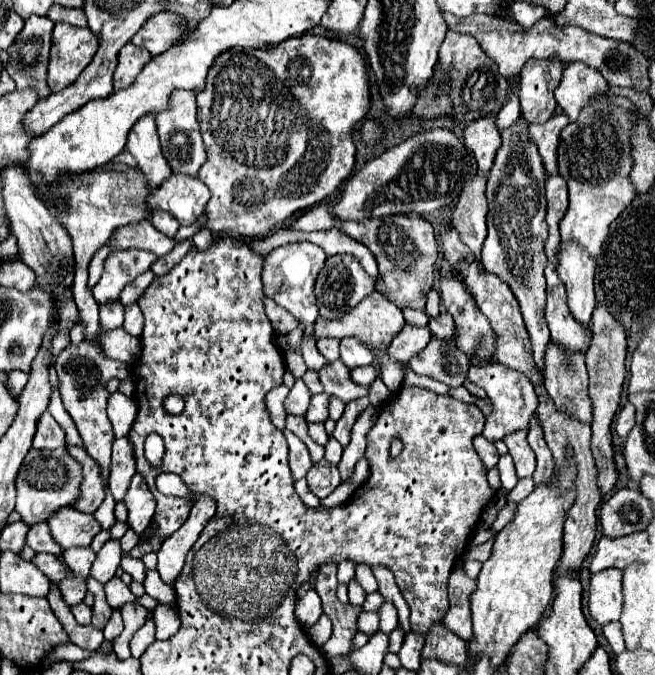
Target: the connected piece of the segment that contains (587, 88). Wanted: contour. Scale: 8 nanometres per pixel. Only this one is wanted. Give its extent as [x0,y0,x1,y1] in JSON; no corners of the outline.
[554,63,610,123]

